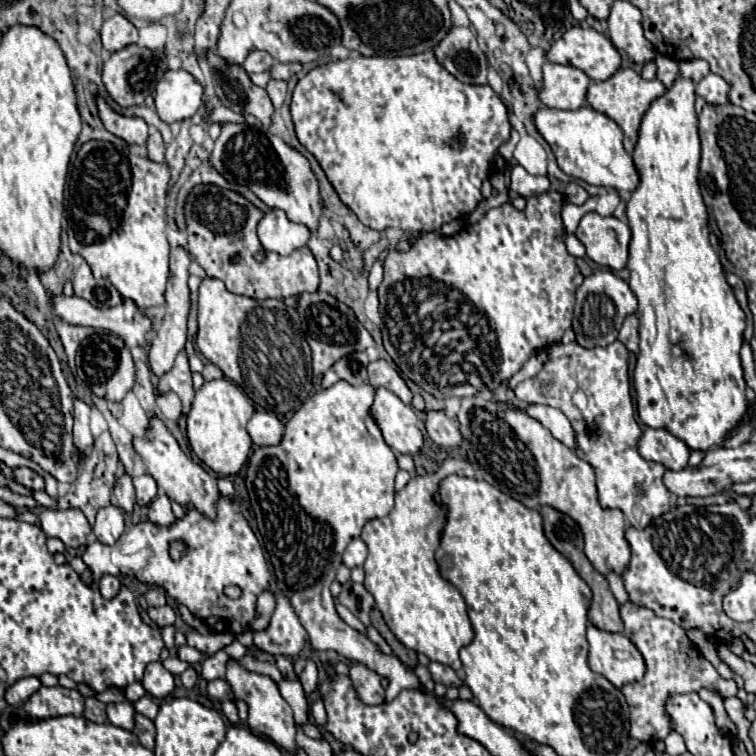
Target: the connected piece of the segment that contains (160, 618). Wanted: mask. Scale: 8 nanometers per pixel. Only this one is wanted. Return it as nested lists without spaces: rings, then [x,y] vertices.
[[[164,605],[164,607],[150,607],[148,611],[148,617],[158,625],[158,627],[166,627],[166,625],[172,625],[174,619],[176,619],[176,611],[170,607],[170,605]]]

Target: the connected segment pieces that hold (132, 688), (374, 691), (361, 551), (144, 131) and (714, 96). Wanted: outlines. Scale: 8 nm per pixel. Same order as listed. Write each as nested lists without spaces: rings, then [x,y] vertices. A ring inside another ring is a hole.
[[[141,682],[133,683],[125,688],[125,696],[130,703],[136,702],[146,694]]]
[[[352,663],[352,683],[366,705],[378,705],[384,701],[384,687],[378,673],[368,669],[362,663]]]
[[[354,539],[344,551],[344,565],[348,565],[350,569],[360,567],[364,559],[366,559],[366,543],[362,539]]]
[[[96,97],[98,101],[98,111],[100,111],[100,119],[104,123],[104,127],[114,133],[116,137],[124,139],[128,145],[146,145],[148,139],[148,125],[144,119],[138,117],[122,117],[118,113],[114,113],[104,99]]]
[[[708,73],[696,85],[696,95],[704,97],[706,103],[712,103],[712,105],[724,105],[724,103],[728,103],[726,93],[728,93],[728,83],[722,77],[714,75],[714,73]]]

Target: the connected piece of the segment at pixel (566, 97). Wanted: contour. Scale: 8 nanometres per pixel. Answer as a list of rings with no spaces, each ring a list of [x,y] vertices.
[[[546,61],[542,67],[540,99],[548,107],[578,109],[586,105],[586,91],[592,79],[578,67]]]

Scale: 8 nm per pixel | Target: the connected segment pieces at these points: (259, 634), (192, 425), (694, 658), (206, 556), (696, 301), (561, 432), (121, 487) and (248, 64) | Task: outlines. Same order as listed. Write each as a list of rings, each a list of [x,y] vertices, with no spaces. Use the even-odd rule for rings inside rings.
[[[275,579],[270,581],[270,591],[276,597],[276,611],[266,629],[254,631],[254,645],[272,655],[284,655],[294,659],[306,641],[306,629],[302,627],[292,603],[276,586]]]
[[[214,379],[204,383],[202,389],[196,391],[192,409],[186,419],[190,447],[212,471],[220,475],[240,473],[252,451],[252,439],[246,431],[250,415],[254,415],[254,405],[236,383],[230,383],[228,379]]]
[[[626,603],[620,607],[620,615],[624,621],[624,635],[636,643],[644,661],[646,675],[642,681],[634,681],[622,687],[622,693],[630,705],[630,735],[638,741],[654,745],[656,741],[666,739],[670,733],[670,721],[664,713],[664,703],[670,693],[690,693],[700,691],[702,687],[720,693],[722,697],[734,697],[738,687],[730,679],[722,679],[718,671],[704,659],[704,655],[692,645],[686,637],[686,631],[670,619],[656,617],[650,609],[638,607],[634,603]]]
[[[224,495],[216,501],[216,519],[188,507],[186,515],[168,527],[144,521],[128,529],[112,547],[94,541],[86,547],[82,559],[94,573],[94,579],[100,579],[102,575],[128,575],[148,586],[162,587],[170,597],[182,601],[192,615],[202,619],[214,633],[240,635],[248,631],[250,623],[256,619],[256,597],[268,589],[270,581],[268,561],[238,499]],[[172,541],[182,541],[186,545],[184,555],[178,561],[168,553]],[[226,585],[238,585],[242,597],[228,599],[222,593],[222,587]]]
[[[676,79],[672,89],[668,89],[660,99],[656,99],[650,109],[646,111],[642,125],[640,125],[640,137],[636,143],[636,149],[632,153],[634,165],[640,171],[640,185],[632,193],[632,199],[626,205],[626,217],[630,223],[632,231],[632,241],[630,241],[630,259],[628,259],[628,269],[630,269],[630,289],[638,299],[638,319],[640,319],[640,353],[636,359],[636,369],[634,369],[634,389],[636,389],[636,405],[638,405],[638,415],[644,425],[654,427],[654,429],[668,429],[672,435],[682,439],[692,451],[702,451],[706,453],[712,447],[720,447],[728,433],[736,429],[746,411],[746,381],[742,373],[742,363],[740,363],[740,347],[744,343],[744,311],[740,309],[734,293],[730,291],[724,271],[718,259],[718,253],[712,249],[708,241],[708,213],[706,205],[702,201],[700,189],[698,189],[698,161],[700,161],[700,139],[698,139],[698,125],[696,125],[696,111],[694,111],[694,83],[686,79]]]
[[[526,405],[526,407],[514,407],[518,411],[526,411],[526,415],[538,419],[560,443],[574,449],[574,431],[568,421],[568,417],[554,407],[548,405]]]
[[[128,475],[120,477],[116,481],[116,487],[114,487],[114,497],[116,497],[116,503],[122,511],[126,513],[132,513],[134,511],[134,505],[136,505],[136,497],[134,497],[134,485],[132,485],[132,479]]]
[[[250,51],[250,55],[246,57],[246,61],[244,61],[242,67],[246,69],[248,75],[252,75],[252,73],[270,71],[272,63],[274,63],[274,59],[272,59],[270,53],[266,53],[266,51]]]

